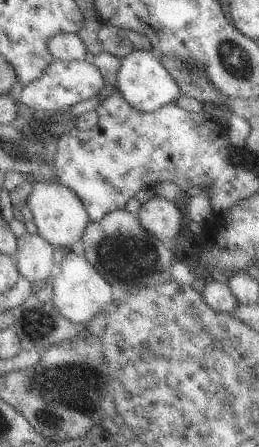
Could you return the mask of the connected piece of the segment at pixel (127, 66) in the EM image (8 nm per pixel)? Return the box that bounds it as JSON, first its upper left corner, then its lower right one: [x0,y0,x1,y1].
[116,50,185,113]

